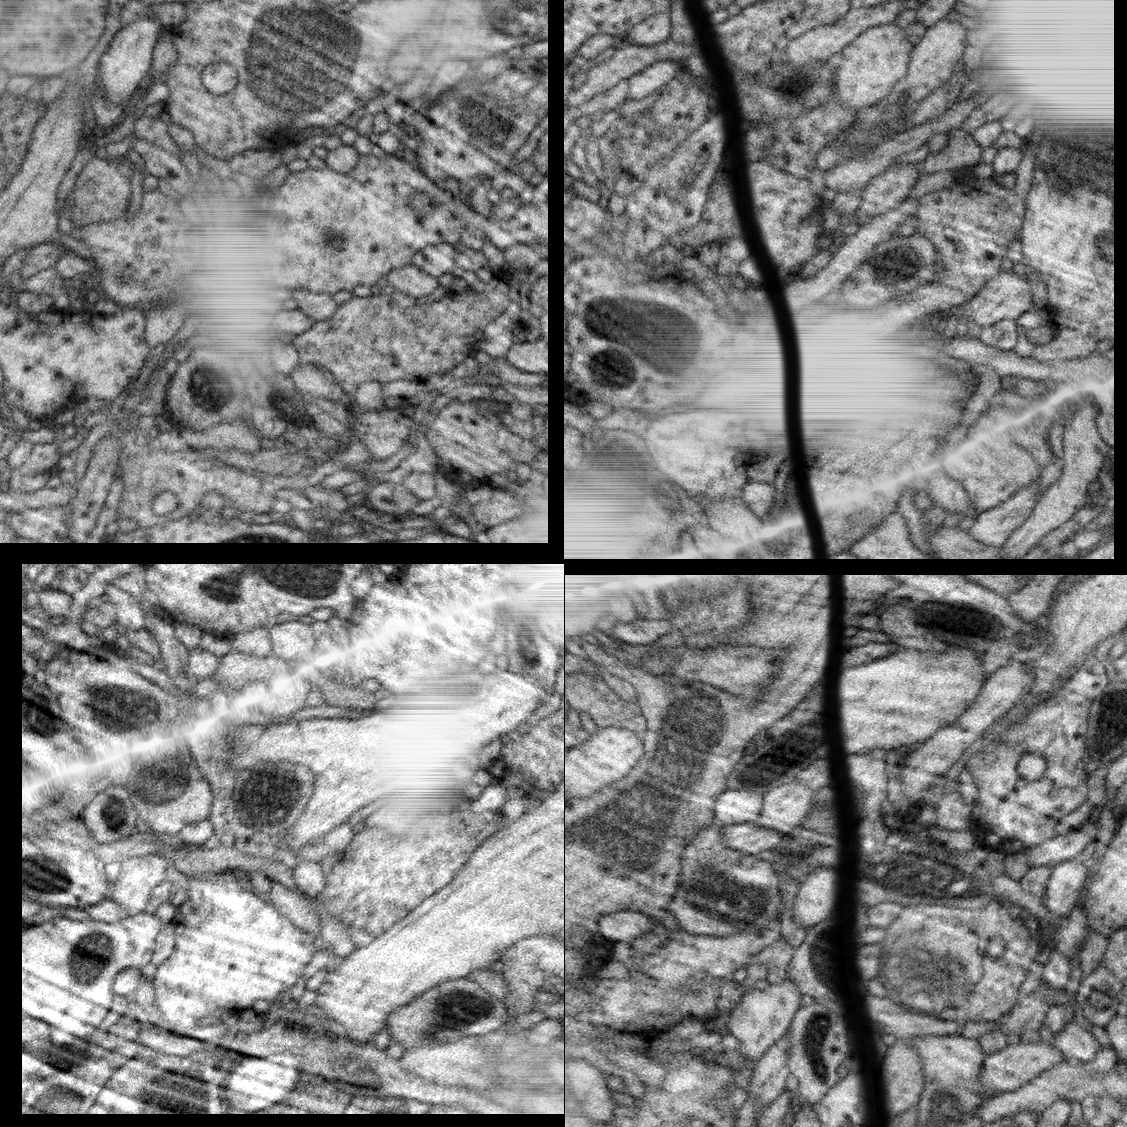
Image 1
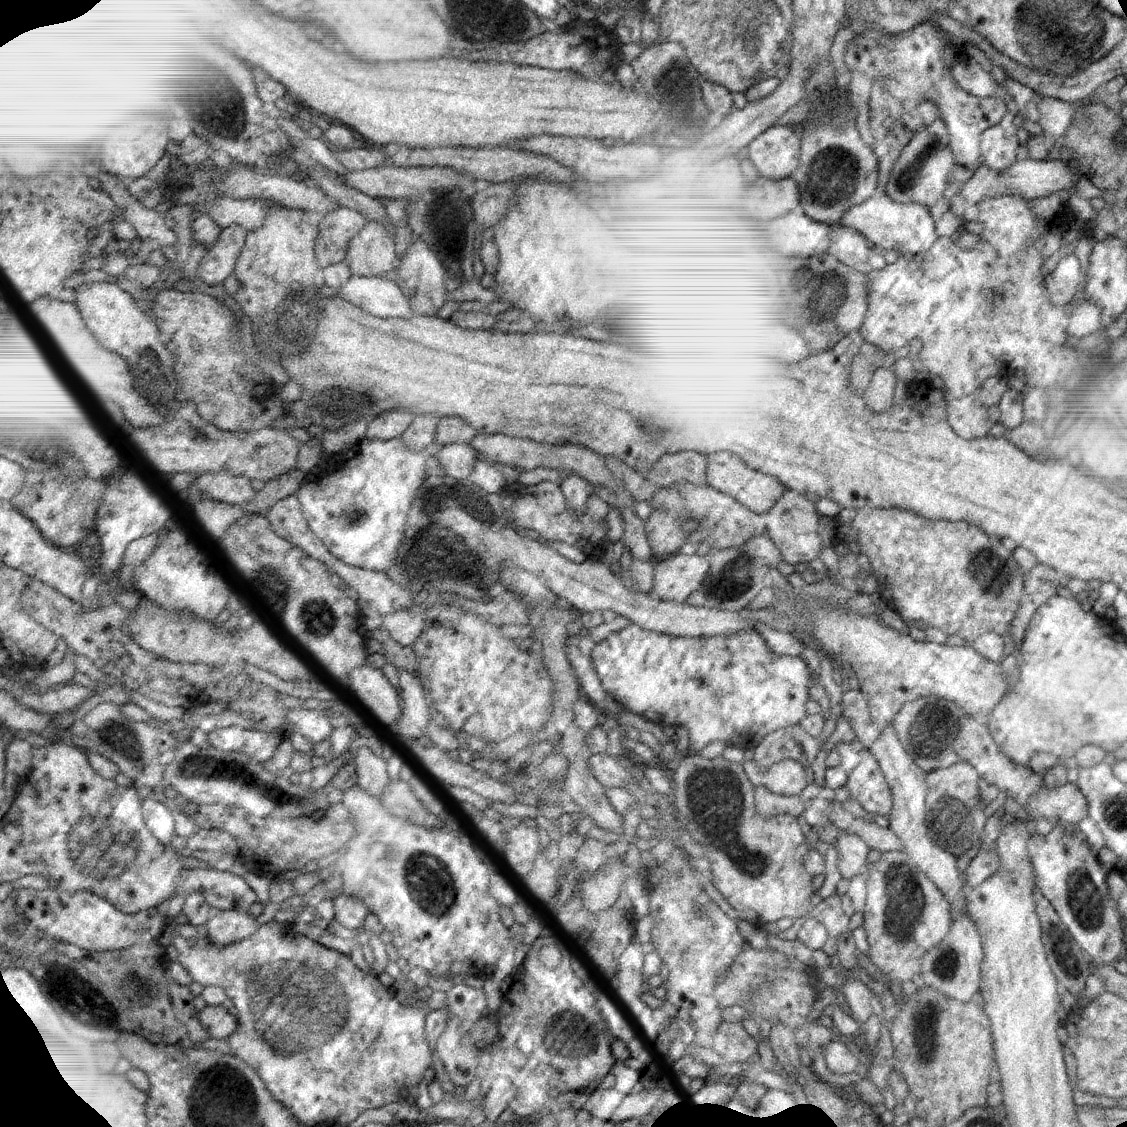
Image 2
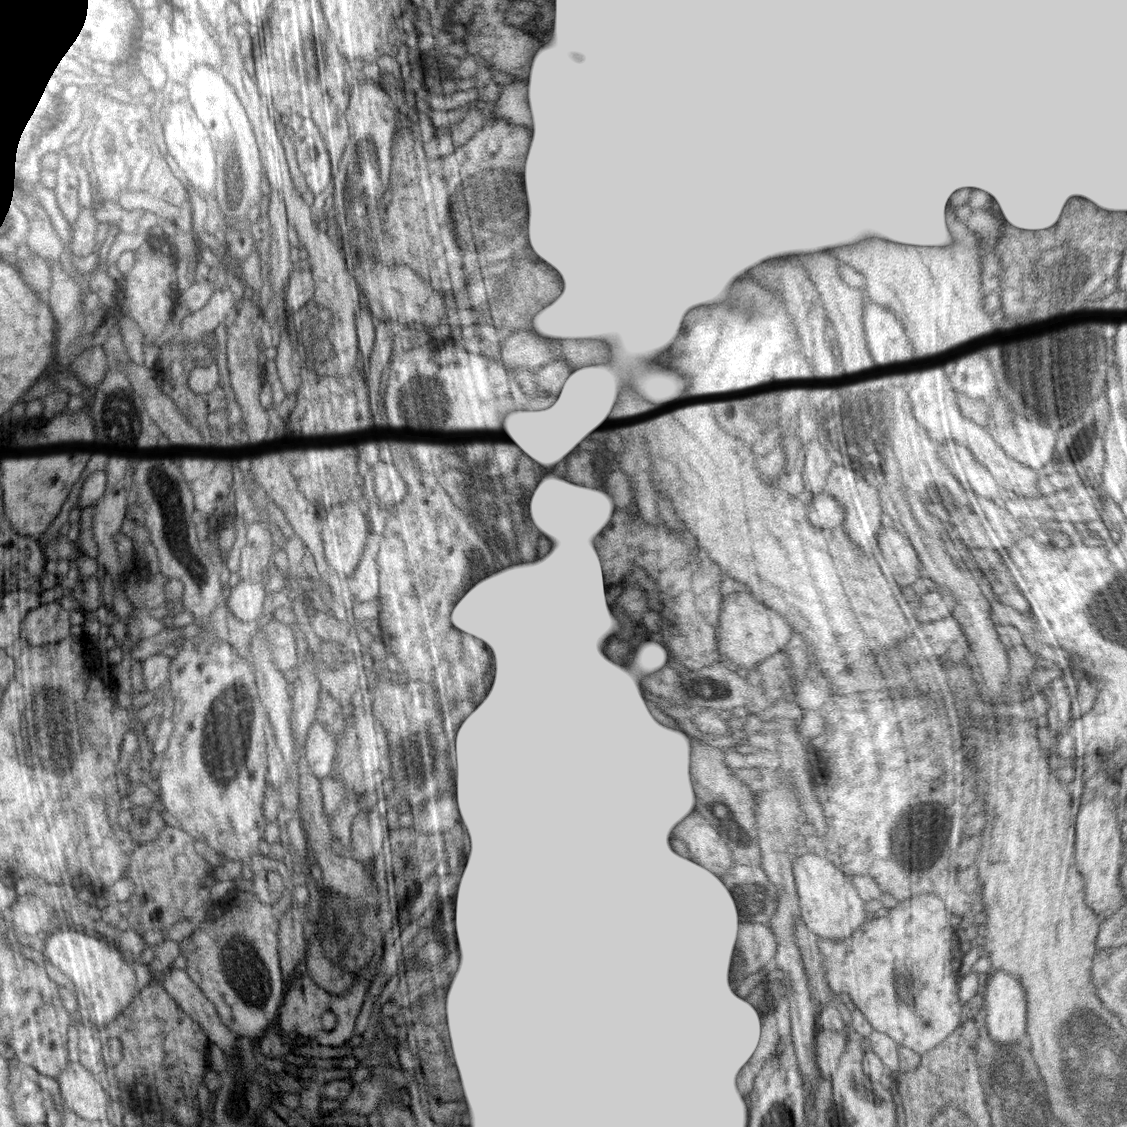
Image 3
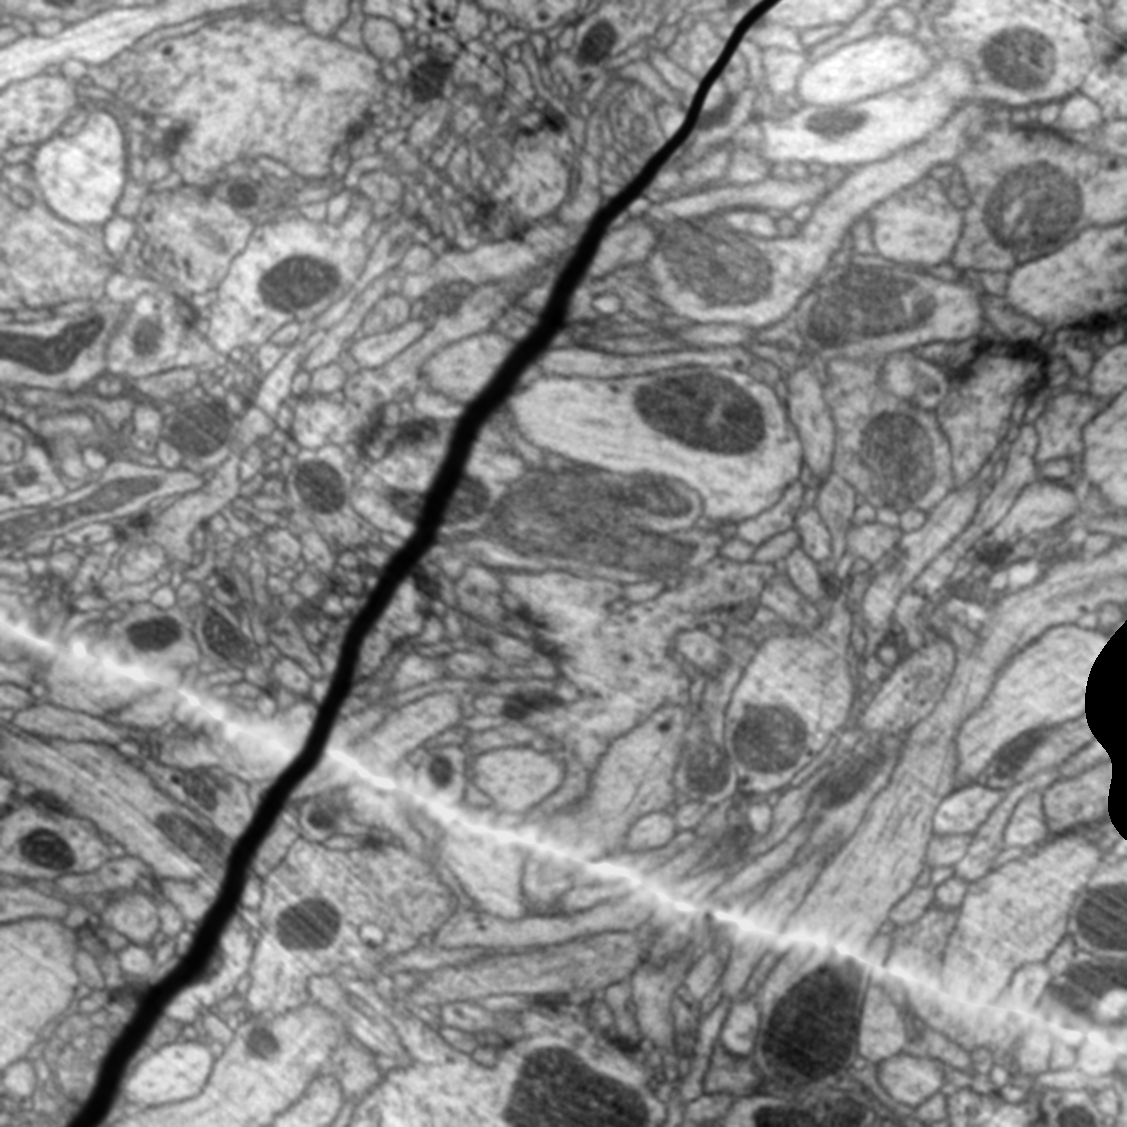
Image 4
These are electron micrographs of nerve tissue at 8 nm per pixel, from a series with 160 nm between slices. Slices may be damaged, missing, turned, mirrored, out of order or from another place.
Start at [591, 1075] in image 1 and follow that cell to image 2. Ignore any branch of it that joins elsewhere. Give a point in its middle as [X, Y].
[1063, 285]

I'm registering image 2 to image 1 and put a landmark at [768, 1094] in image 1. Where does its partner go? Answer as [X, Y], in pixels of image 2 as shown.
[979, 186]

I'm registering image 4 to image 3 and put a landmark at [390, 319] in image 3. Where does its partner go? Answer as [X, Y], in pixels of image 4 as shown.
[782, 362]

